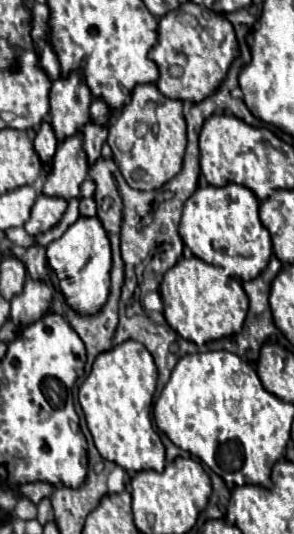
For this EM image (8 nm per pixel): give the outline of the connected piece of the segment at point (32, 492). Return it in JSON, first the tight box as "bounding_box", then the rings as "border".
{"bounding_box":[18,482,52,504],"border":[[[28,482],[18,488],[18,496],[28,496],[34,504],[38,504],[44,496],[52,494],[52,486],[48,482]]]}

